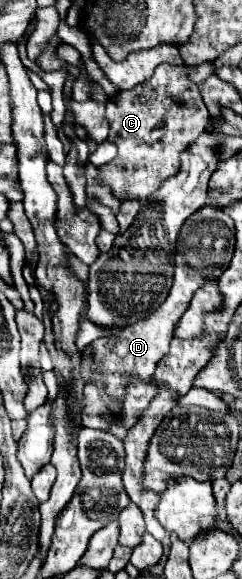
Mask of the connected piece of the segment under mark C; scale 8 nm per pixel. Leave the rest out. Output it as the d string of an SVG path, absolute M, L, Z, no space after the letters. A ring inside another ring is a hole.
M160 63L150 81L128 91L118 91L106 103L106 119L110 123L108 141L118 147L114 161L98 167L96 181L108 185L118 201L146 201L166 179L178 173L182 151L190 147L206 129L210 113L200 91L190 83L186 67Z

